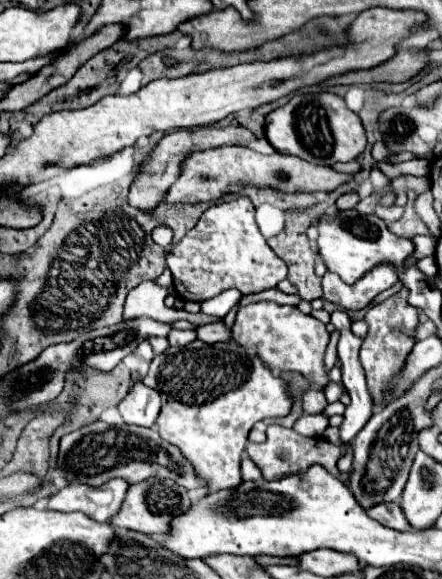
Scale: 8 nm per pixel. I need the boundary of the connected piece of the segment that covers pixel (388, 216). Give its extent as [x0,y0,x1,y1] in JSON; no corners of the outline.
[374,205,404,223]

